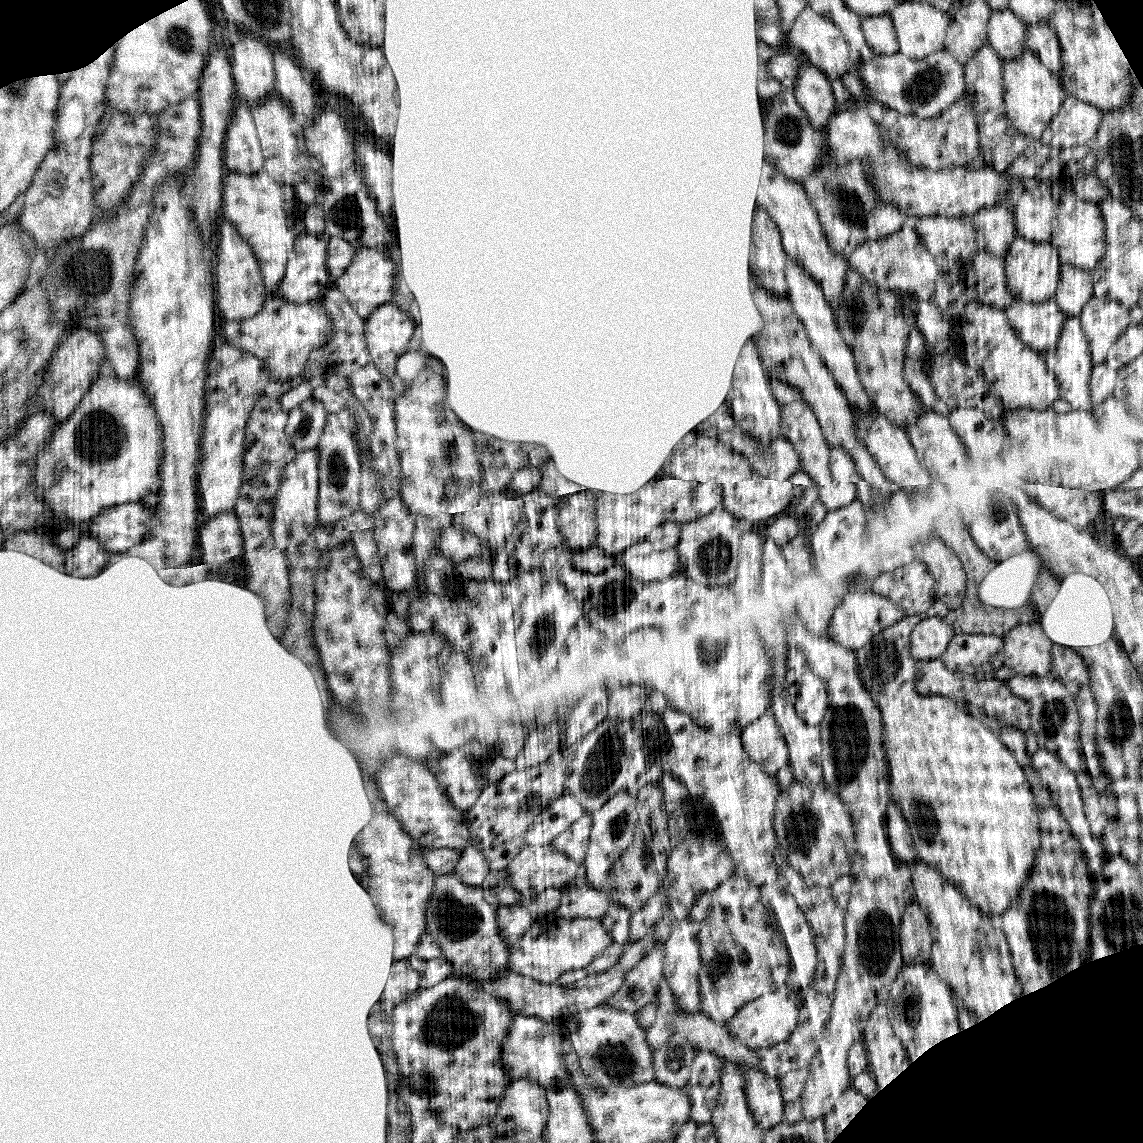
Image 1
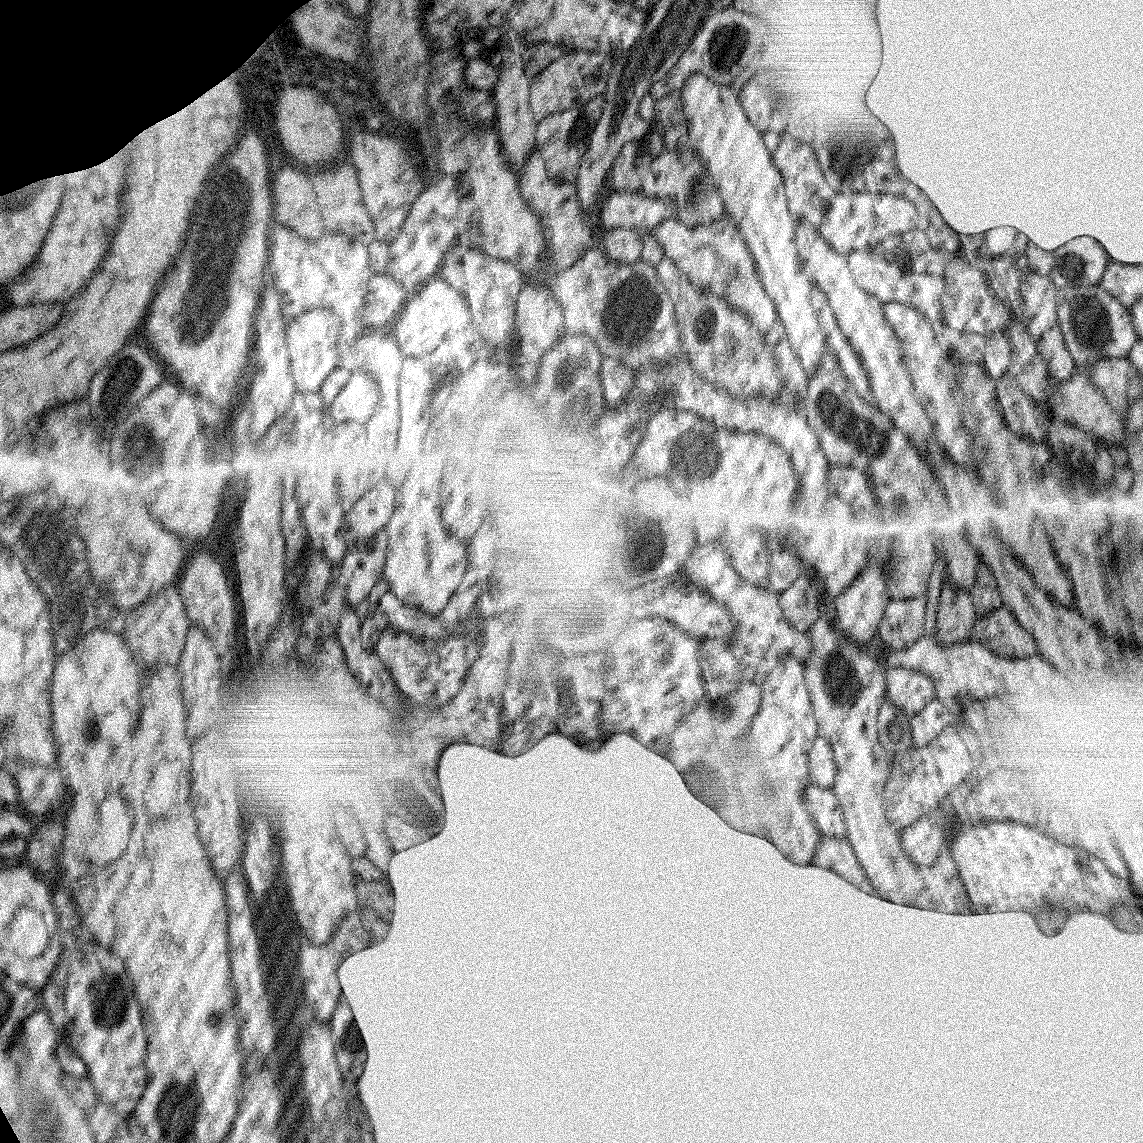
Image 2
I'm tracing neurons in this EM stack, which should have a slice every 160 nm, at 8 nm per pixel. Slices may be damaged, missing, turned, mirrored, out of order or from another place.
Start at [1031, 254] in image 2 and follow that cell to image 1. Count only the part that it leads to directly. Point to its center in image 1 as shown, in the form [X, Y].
[994, 227]

